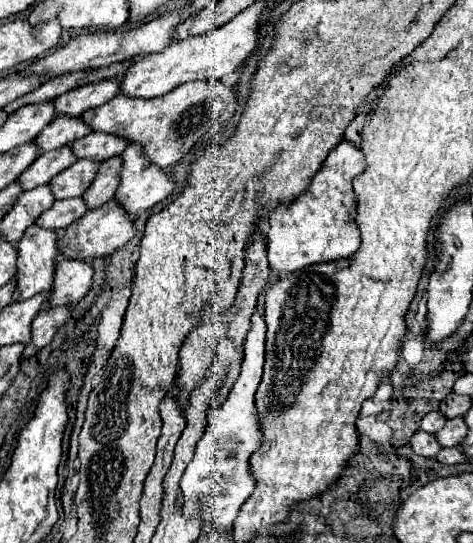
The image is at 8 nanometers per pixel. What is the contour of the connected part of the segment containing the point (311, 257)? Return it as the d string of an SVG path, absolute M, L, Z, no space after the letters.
M342 139L326 157L318 173L312 177L310 187L294 199L290 205L280 205L276 211L270 213L270 231L266 235L268 239L268 261L270 267L282 273L292 273L298 269L304 269L308 265L316 263L328 263L338 259L350 259L358 247L360 247L360 231L356 227L356 195L352 191L352 179L360 175L364 169L364 155L354 147L352 141Z

